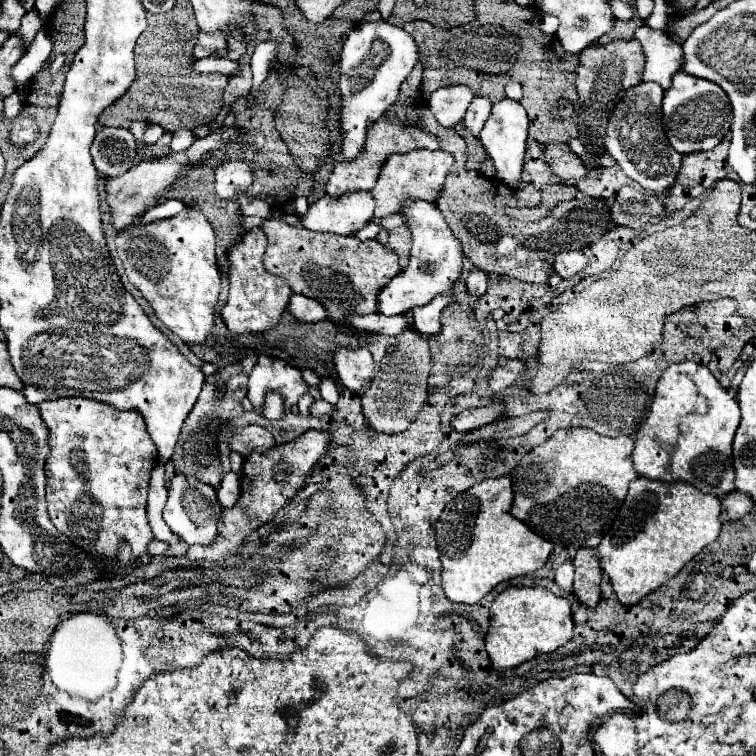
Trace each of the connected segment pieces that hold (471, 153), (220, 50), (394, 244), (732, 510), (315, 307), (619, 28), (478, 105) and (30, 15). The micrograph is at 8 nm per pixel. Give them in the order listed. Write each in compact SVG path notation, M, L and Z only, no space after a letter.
M466 129L466 135L462 135L462 137L464 137L464 141L468 143L468 163L466 163L466 165L470 165L470 169L478 171L478 169L480 169L480 163L488 157L488 153L484 151L482 143L470 135L468 129Z
M198 33L196 47L194 47L194 57L198 57L198 59L202 59L202 57L212 57L212 55L226 57L228 53L230 53L230 49L228 49L224 37L220 37L220 35L204 35L204 33Z
M406 225L392 229L388 237L388 247L392 247L398 257L400 257L400 267L408 267L408 257L410 257L410 243L412 243L412 233Z
M732 491L732 493L724 495L724 497L720 499L720 503L722 503L722 517L724 517L724 519L740 519L740 517L744 517L744 515L752 509L752 505L754 505L754 501L750 501L748 495L744 495L744 493L740 493L740 491Z
M294 293L290 297L290 303L288 303L288 309L290 313L302 321L302 323L314 323L314 321L322 321L326 319L326 311L320 303L316 303L314 299L310 297L304 297L304 295L298 295Z
M638 17L628 19L628 21L616 21L616 25L610 31L610 35L604 35L602 39L598 39L596 41L596 47L598 45L604 45L604 43L610 43L610 41L616 41L616 39L620 39L620 41L632 41L632 35L634 35L634 31L640 25L644 25L644 21L638 19Z
M482 95L474 97L474 101L470 103L470 107L468 107L468 111L466 111L466 117L464 117L464 123L466 123L466 127L468 127L474 135L480 133L480 127L482 127L484 121L488 119L490 109L492 109L492 101L486 99L486 97L482 97Z
M32 9L32 11L26 11L26 15L22 17L22 25L20 25L18 33L22 33L26 41L30 41L30 39L34 39L34 35L36 35L42 27L44 27L44 23L42 23L42 19L40 19L40 13L38 13L36 9Z

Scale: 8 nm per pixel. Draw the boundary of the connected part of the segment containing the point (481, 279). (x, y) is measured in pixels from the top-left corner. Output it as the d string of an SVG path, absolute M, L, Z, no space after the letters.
M474 269L468 273L466 277L466 287L468 287L468 295L472 297L482 297L488 289L488 277L484 271L480 269Z

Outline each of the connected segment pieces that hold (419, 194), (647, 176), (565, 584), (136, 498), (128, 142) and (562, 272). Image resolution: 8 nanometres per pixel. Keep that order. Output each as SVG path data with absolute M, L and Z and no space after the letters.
M414 149L406 155L390 155L380 171L380 177L376 181L376 187L372 189L372 195L376 199L376 217L390 217L394 213L398 213L408 199L414 201L428 201L428 203L436 203L436 199L440 197L440 189L444 185L444 179L448 177L448 173L452 171L454 165L454 157L448 151L428 151L428 149Z
M638 83L630 87L616 103L616 109L610 113L608 129L604 137L606 151L616 159L616 163L622 167L622 171L640 183L640 187L648 193L654 193L656 197L670 195L670 189L676 183L678 171L682 167L682 155L670 147L664 123L662 123L662 99L664 89L656 83Z
M570 561L562 563L562 565L556 569L556 573L554 573L556 585L558 585L562 591L566 591L566 593L572 593L572 577L574 577L574 565L572 565Z
M70 397L40 403L40 413L50 429L50 457L46 459L46 503L48 513L56 529L84 551L96 555L102 561L116 557L120 539L132 545L136 557L144 555L148 543L154 539L146 519L146 497L150 473L156 467L156 445L152 443L144 419L138 411L116 411L106 403L96 403L92 399Z
M100 127L92 143L94 167L102 177L128 171L136 159L136 139L124 127Z
M562 251L560 255L556 255L554 261L554 269L562 279L572 279L576 273L586 269L586 265L588 257L580 251Z

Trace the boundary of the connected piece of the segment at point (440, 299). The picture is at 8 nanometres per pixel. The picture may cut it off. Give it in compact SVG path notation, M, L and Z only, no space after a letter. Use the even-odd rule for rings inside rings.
M438 295L428 305L412 309L414 313L414 329L420 335L436 335L440 331L440 311L450 303L446 295Z

